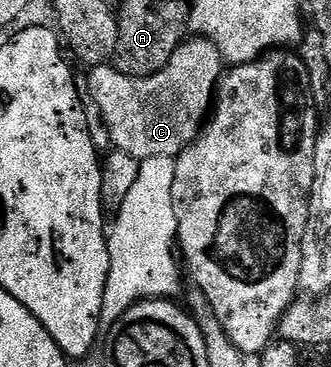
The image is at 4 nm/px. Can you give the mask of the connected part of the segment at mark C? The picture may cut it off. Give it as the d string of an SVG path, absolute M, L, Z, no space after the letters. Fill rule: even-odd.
M187 39L156 75L129 77L110 63L93 66L89 70L88 97L96 103L115 150L137 157L140 162L153 157L176 159L202 132L223 72L218 46L205 39Z

